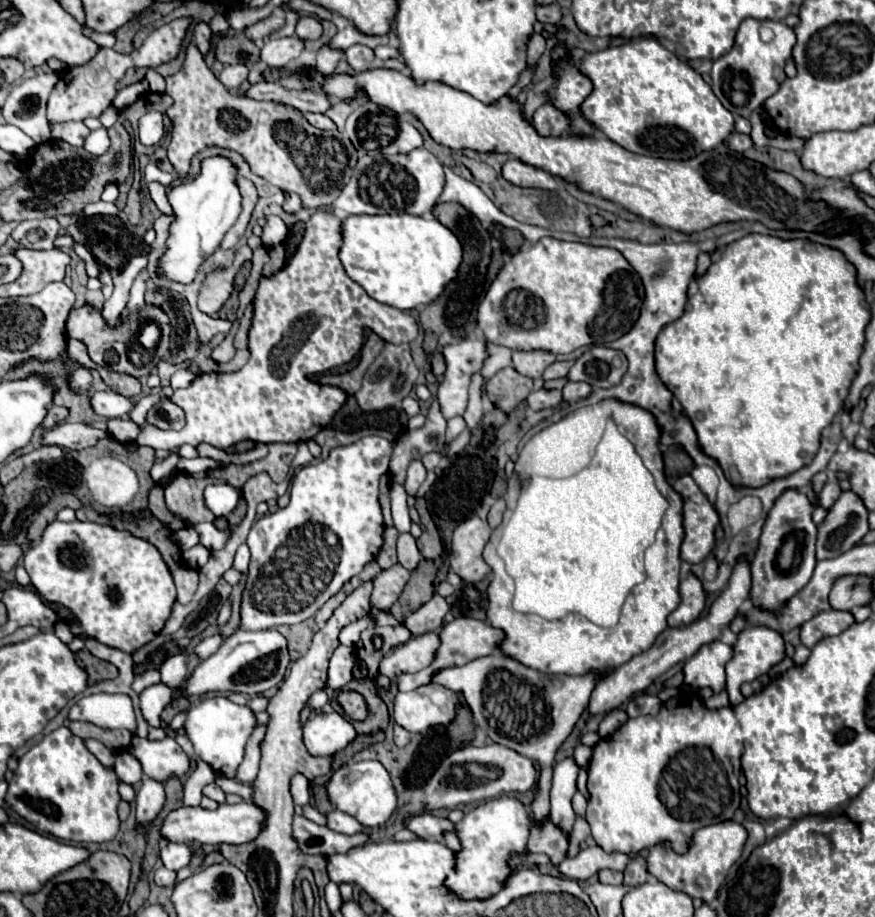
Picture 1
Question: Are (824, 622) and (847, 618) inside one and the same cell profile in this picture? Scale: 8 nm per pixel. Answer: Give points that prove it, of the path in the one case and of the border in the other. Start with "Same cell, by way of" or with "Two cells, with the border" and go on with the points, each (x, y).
Same cell, by way of (834, 617)

